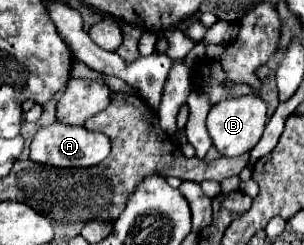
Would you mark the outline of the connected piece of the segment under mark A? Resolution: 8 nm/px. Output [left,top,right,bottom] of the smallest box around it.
[30,124,110,168]

